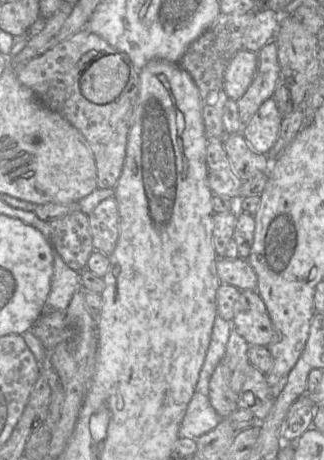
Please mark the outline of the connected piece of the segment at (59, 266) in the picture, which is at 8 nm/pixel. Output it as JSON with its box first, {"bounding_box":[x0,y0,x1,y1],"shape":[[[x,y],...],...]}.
{"bounding_box":[46,249,81,311],"shape":[[[52,249],[53,275],[46,308],[66,311],[75,292],[81,287],[80,272],[72,270]]]}

